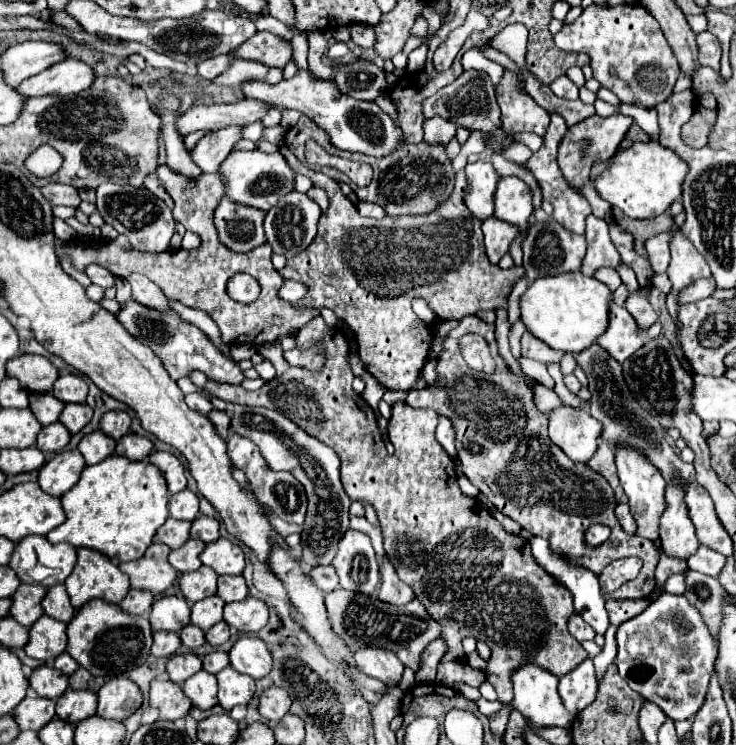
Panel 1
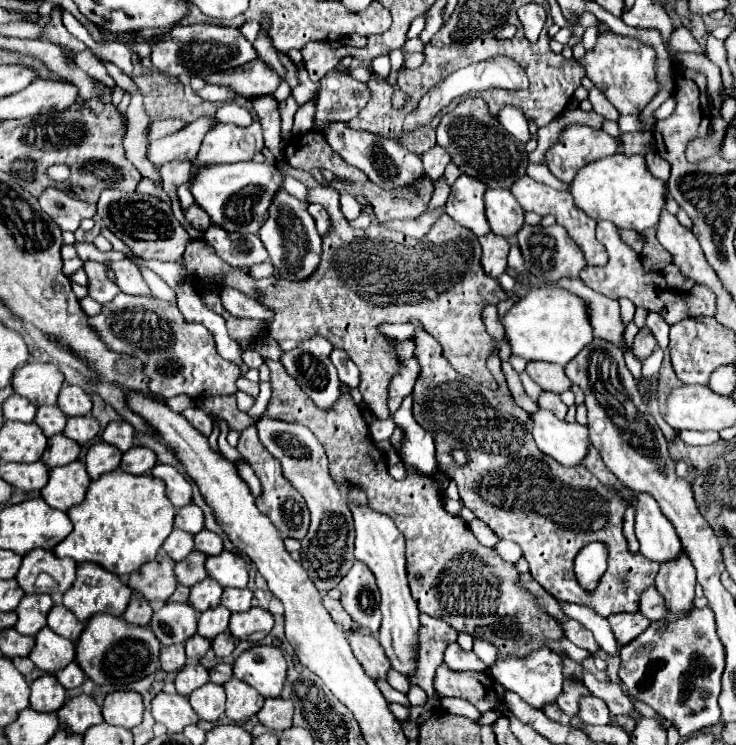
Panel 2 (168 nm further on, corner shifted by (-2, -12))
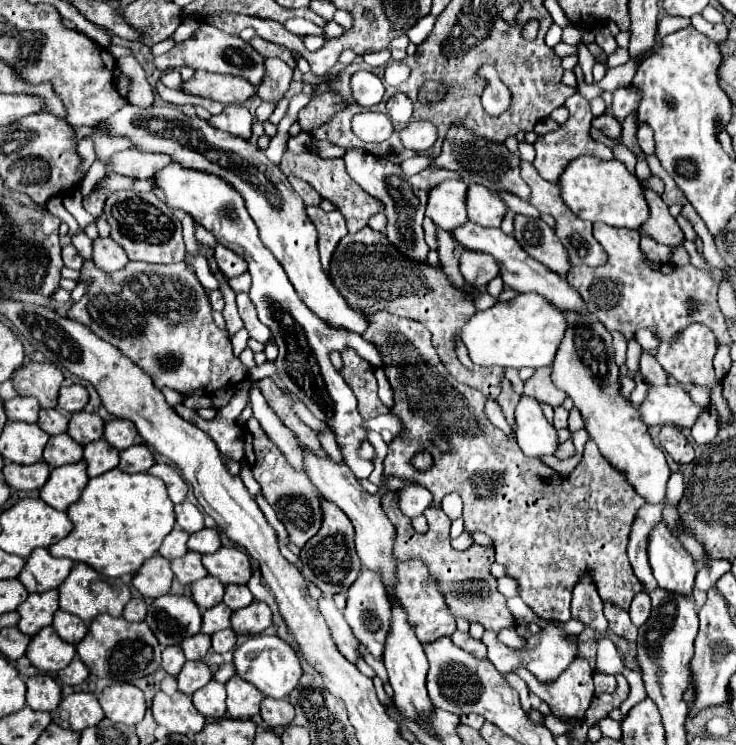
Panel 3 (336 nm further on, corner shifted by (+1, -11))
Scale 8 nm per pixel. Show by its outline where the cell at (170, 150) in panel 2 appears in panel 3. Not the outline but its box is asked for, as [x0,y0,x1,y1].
[107,149,173,179]

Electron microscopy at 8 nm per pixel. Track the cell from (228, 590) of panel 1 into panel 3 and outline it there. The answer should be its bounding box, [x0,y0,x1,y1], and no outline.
[223,585,253,609]

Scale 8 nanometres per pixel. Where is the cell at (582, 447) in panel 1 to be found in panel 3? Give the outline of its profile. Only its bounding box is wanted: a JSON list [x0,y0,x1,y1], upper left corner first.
[515,397,559,457]

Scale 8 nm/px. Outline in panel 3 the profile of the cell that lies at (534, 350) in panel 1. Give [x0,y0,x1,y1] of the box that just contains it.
[523,367,567,407]

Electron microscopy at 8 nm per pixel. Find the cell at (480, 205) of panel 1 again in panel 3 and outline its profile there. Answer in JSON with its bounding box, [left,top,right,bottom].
[427,179,469,231]

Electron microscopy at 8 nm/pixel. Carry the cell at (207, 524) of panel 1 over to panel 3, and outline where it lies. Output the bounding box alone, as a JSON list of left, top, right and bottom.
[187,529,221,553]

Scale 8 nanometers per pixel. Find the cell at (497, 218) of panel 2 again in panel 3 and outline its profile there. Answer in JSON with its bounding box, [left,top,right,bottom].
[467,185,507,227]

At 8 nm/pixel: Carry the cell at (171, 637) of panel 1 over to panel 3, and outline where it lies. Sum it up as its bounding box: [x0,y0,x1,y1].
[161,645,185,675]

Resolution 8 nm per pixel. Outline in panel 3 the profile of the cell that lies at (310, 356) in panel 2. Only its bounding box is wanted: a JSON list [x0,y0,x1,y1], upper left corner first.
[155,163,401,479]

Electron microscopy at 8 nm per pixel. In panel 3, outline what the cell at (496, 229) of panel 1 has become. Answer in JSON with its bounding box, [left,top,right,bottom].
[459,251,499,289]

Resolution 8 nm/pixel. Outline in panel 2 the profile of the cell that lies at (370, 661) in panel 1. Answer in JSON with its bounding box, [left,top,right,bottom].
[348,630,388,678]

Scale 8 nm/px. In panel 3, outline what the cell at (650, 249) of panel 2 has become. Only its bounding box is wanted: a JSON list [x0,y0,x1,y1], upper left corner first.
[669,245,689,266]

